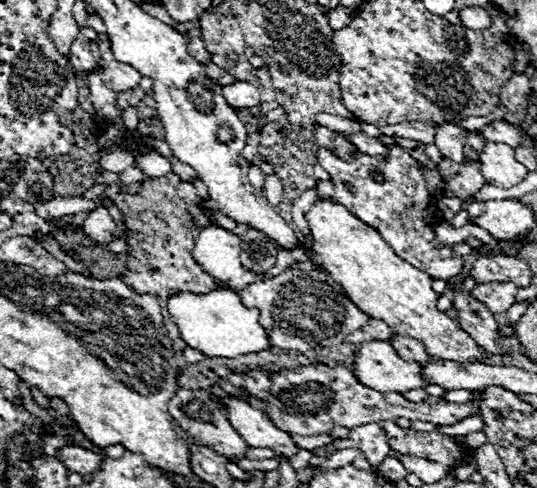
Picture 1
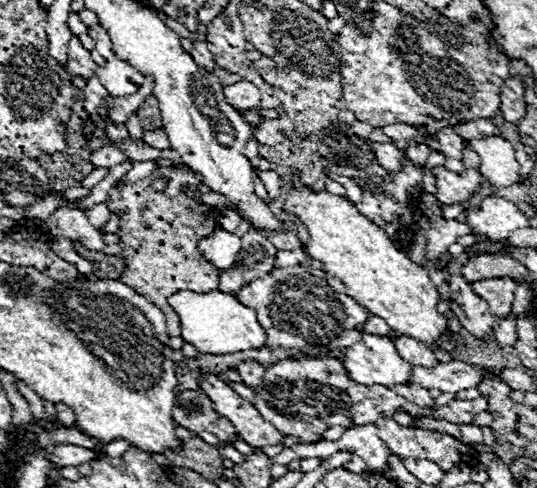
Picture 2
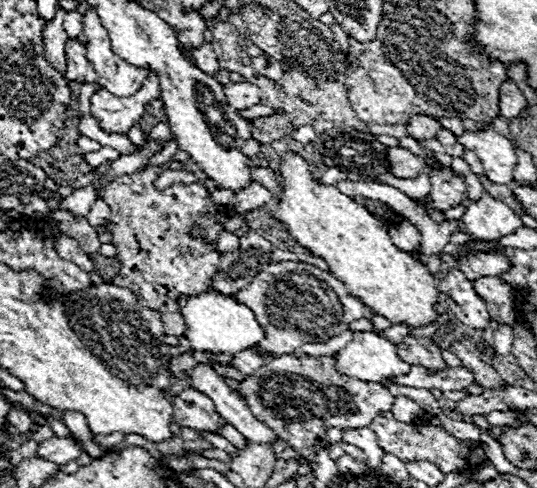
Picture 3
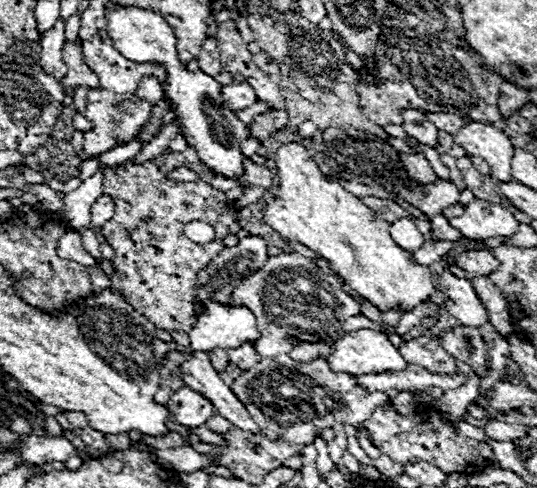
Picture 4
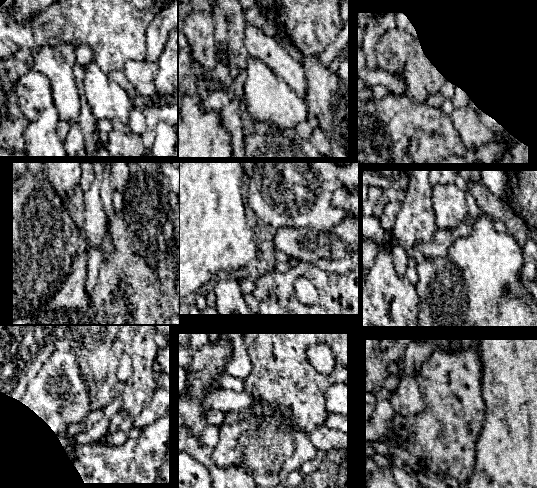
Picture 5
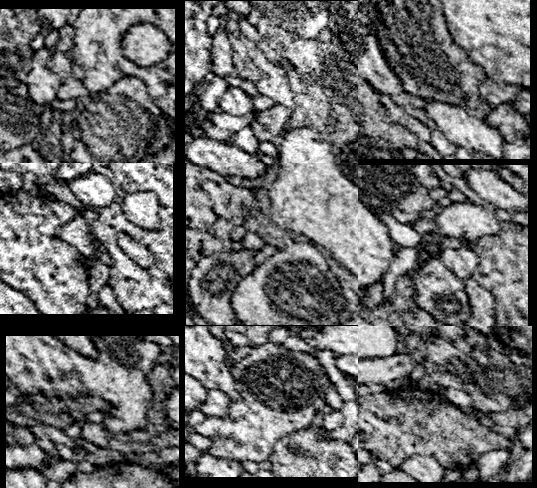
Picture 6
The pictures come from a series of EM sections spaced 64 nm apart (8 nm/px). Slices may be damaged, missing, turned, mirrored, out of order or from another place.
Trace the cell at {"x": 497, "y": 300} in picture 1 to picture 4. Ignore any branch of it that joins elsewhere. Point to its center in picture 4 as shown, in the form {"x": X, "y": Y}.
{"x": 498, "y": 309}

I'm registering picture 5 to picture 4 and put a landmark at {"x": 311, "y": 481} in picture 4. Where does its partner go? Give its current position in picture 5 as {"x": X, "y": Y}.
{"x": 406, "y": 65}

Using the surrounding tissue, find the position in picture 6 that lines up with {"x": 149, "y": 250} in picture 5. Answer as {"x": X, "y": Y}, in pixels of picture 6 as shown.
{"x": 357, "y": 142}

